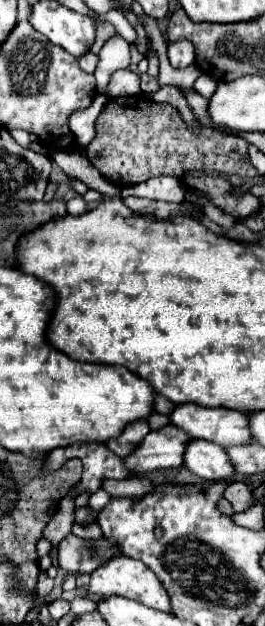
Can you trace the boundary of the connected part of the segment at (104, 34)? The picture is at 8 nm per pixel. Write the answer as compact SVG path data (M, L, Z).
M93 19L93 23L95 23L95 27L97 27L97 37L95 37L95 41L93 41L93 45L91 45L91 53L99 53L99 49L103 47L103 43L111 37L111 35L115 35L117 31L115 31L115 27L111 25L111 23L107 23L107 21L99 21L99 19Z

